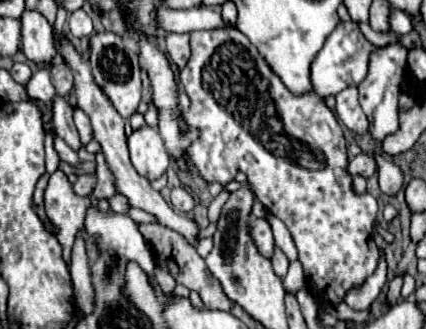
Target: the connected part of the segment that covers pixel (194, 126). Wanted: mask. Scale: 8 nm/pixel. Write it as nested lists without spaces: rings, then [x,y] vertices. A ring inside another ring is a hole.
[[[237,28],[191,32],[191,58],[177,80],[191,100],[191,106],[181,112],[181,134],[185,130],[199,130],[197,140],[185,150],[189,162],[207,184],[219,182],[223,188],[237,172],[243,172],[267,212],[275,214],[289,228],[313,292],[331,304],[341,302],[351,286],[365,282],[375,272],[381,252],[377,244],[371,244],[377,200],[371,194],[359,196],[351,188],[345,138],[335,114],[315,92],[301,96],[289,92],[249,38]]]

